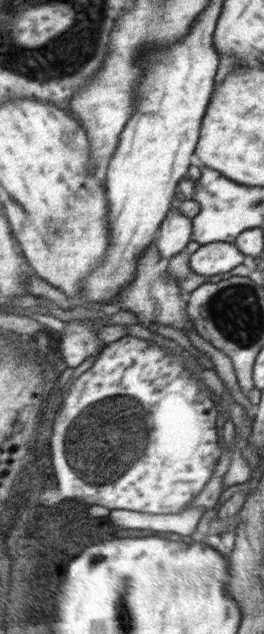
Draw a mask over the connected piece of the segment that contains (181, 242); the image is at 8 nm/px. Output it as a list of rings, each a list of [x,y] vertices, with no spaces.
[[[174,199],[159,226],[154,245],[161,257],[170,257],[185,252],[187,244],[192,241],[192,218],[187,217],[180,209],[181,201]]]

